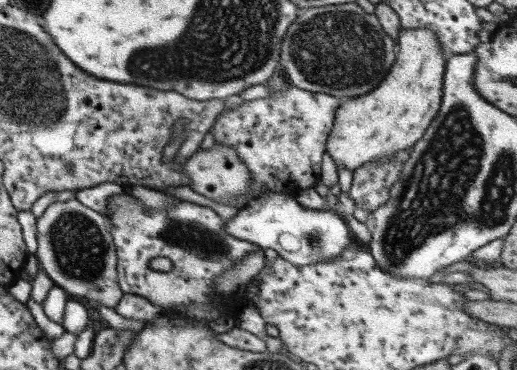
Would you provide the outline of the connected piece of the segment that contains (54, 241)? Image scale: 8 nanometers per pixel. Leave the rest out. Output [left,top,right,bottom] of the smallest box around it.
[34,200,124,309]

